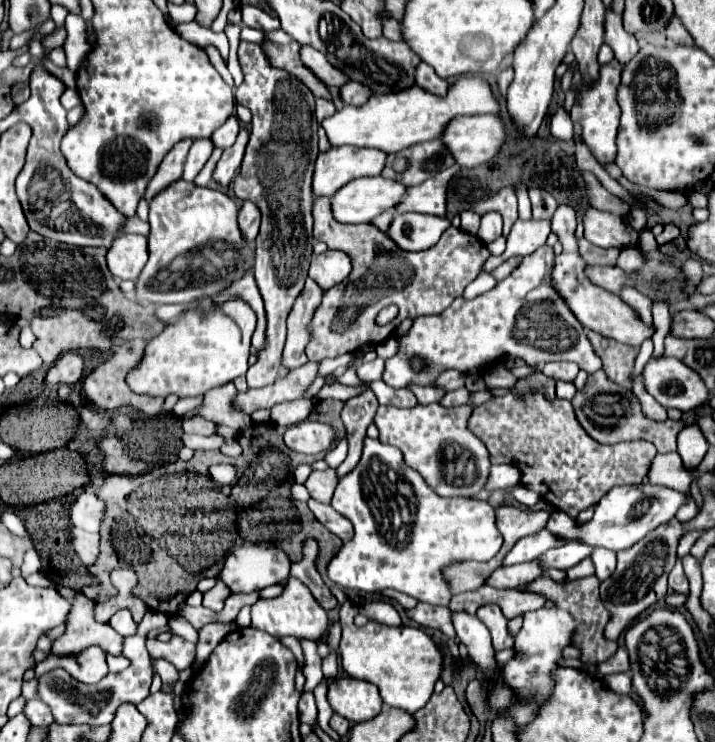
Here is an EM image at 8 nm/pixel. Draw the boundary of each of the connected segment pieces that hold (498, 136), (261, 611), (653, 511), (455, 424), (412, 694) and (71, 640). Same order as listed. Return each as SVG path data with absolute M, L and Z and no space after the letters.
M496 114L456 116L446 124L440 140L446 146L446 150L452 154L452 158L456 160L458 166L474 168L474 166L480 166L480 164L486 164L492 160L492 156L502 146L502 142L508 140L508 132L504 128L504 122Z
M288 576L280 596L272 600L258 600L252 606L250 626L262 632L268 632L270 636L294 636L294 638L310 638L318 642L328 630L328 616L326 616L326 610L318 606L310 590L306 590L306 586L302 586L302 582L298 582L294 576Z
M650 484L616 486L598 502L592 520L588 520L584 524L576 524L576 520L570 518L568 514L564 514L562 510L552 510L550 520L546 524L546 530L552 536L568 540L568 542L578 540L578 542L588 544L588 546L602 546L602 548L608 548L612 552L620 552L620 550L634 546L648 532L652 532L654 528L658 528L660 524L670 520L676 514L682 500L684 500L682 494L666 490L666 488L650 486Z
M418 404L406 410L380 406L374 422L380 430L380 440L400 448L406 466L414 468L438 496L468 498L484 488L490 470L486 448L466 426L470 412L470 406L442 408L440 404Z
M344 602L340 606L340 662L344 672L350 678L376 684L386 706L400 708L410 714L414 710L420 710L428 702L442 670L442 654L438 646L428 634L412 626L392 628L380 622L368 622L366 626L358 628L352 624L354 614L358 614L358 608L350 602Z
M82 592L76 594L68 618L66 630L52 640L52 652L68 654L84 650L86 646L100 646L110 654L122 652L122 636L114 632L108 624L100 624L94 620L94 602L88 600Z

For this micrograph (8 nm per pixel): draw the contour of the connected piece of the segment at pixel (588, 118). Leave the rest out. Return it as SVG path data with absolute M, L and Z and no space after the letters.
M610 60L608 64L600 66L600 76L598 80L586 82L580 86L578 102L574 102L570 116L574 122L582 126L582 142L590 148L594 158L598 160L600 166L612 164L616 158L616 130L618 130L618 120L620 120L620 106L618 106L618 86L620 86L620 76L622 76L622 66L618 60Z

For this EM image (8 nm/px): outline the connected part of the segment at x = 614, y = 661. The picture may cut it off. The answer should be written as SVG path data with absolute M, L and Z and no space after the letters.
M620 646L620 648L616 650L616 654L612 654L610 660L596 664L596 668L598 668L598 672L604 674L604 676L606 676L606 674L616 674L616 672L628 672L630 666L628 666L628 654L626 654L626 648Z

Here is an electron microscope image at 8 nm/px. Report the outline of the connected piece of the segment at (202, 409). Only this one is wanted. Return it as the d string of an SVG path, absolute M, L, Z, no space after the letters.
M232 384L214 388L214 392L206 394L202 404L194 408L192 412L180 416L182 420L190 420L192 416L202 416L206 420L212 420L214 424L226 424L238 432L248 430L252 426L252 420L246 414L240 414L230 408L230 398L236 394L236 388Z

